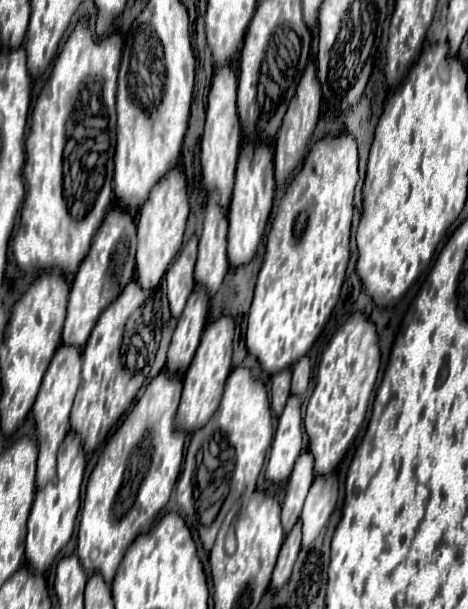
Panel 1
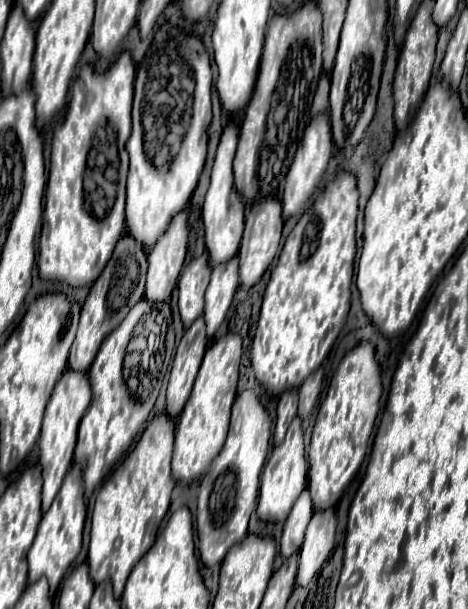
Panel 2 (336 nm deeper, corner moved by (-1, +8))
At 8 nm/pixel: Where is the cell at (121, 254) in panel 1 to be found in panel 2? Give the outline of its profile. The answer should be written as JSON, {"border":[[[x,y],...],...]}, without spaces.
{"border":[[[125,235],[119,245],[115,247],[115,253],[111,257],[111,261],[107,263],[107,269],[103,269],[103,273],[99,275],[99,281],[95,281],[95,285],[91,287],[87,301],[81,309],[81,319],[79,319],[79,329],[77,329],[77,337],[73,343],[73,363],[71,369],[73,371],[81,371],[87,373],[103,339],[121,325],[121,321],[127,317],[127,313],[131,311],[131,307],[143,299],[143,291],[145,291],[145,273],[147,273],[147,253],[145,249],[129,235]]]}

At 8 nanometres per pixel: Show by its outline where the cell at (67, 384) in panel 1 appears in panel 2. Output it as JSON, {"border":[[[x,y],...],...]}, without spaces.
{"border":[[[65,371],[63,377],[57,381],[53,395],[45,409],[43,429],[39,437],[39,463],[43,467],[43,511],[47,511],[61,489],[61,483],[65,479],[65,473],[69,471],[73,463],[73,449],[77,443],[77,429],[83,413],[87,411],[91,401],[91,387],[87,381],[87,375],[81,371]]]}

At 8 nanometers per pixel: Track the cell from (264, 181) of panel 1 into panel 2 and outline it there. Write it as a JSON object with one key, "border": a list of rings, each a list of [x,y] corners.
{"border":[[[257,199],[245,215],[245,233],[239,249],[239,279],[245,289],[251,289],[273,263],[283,233],[283,215],[279,199]]]}

